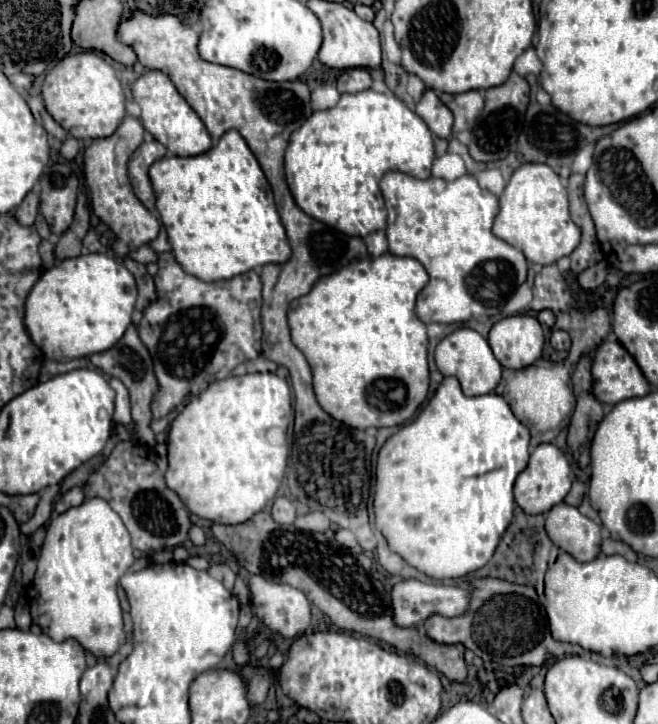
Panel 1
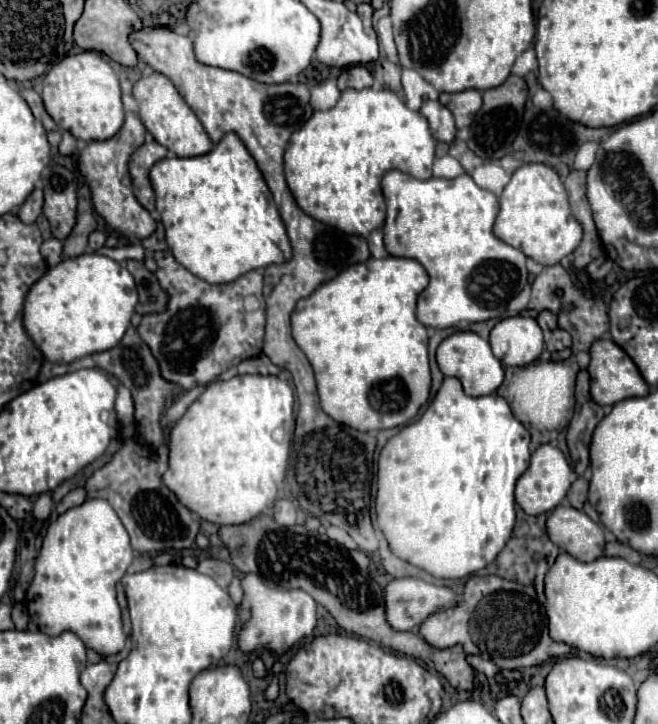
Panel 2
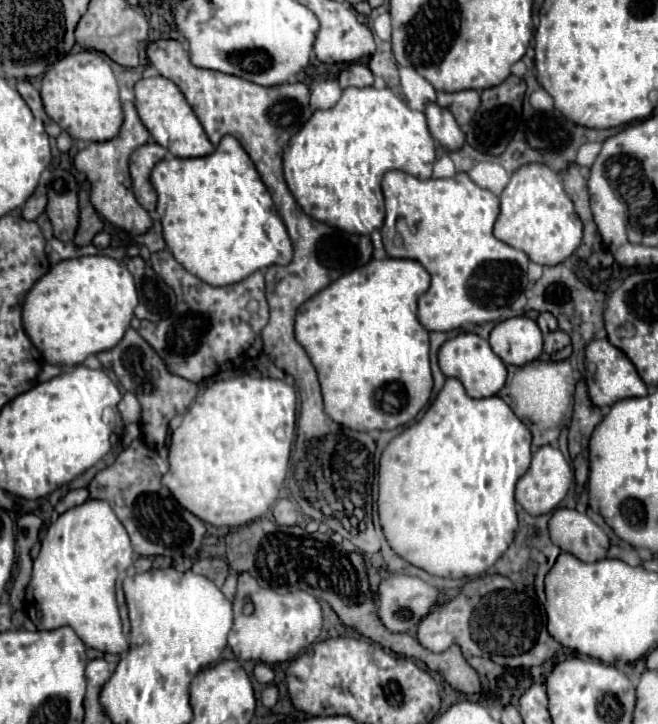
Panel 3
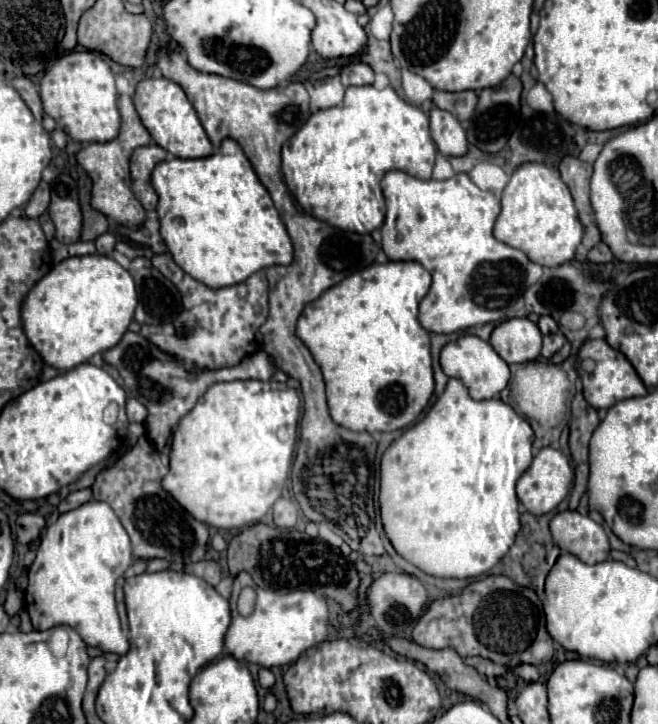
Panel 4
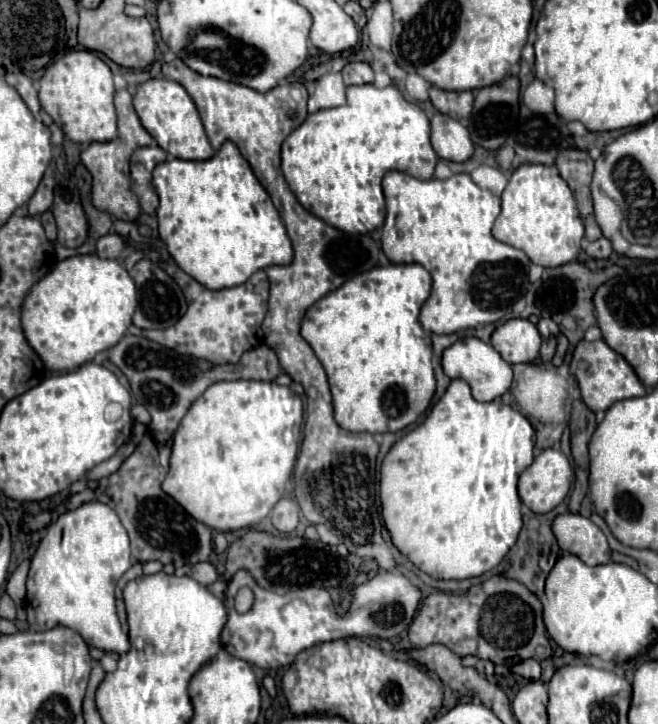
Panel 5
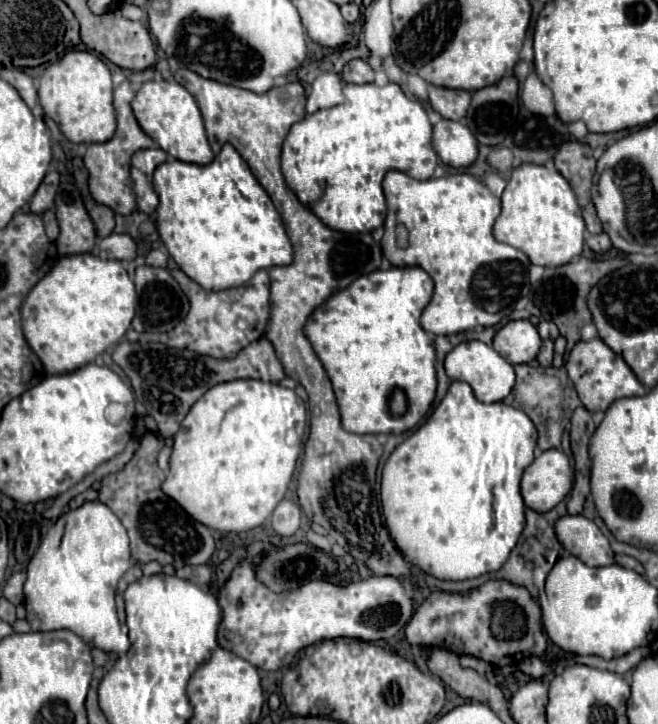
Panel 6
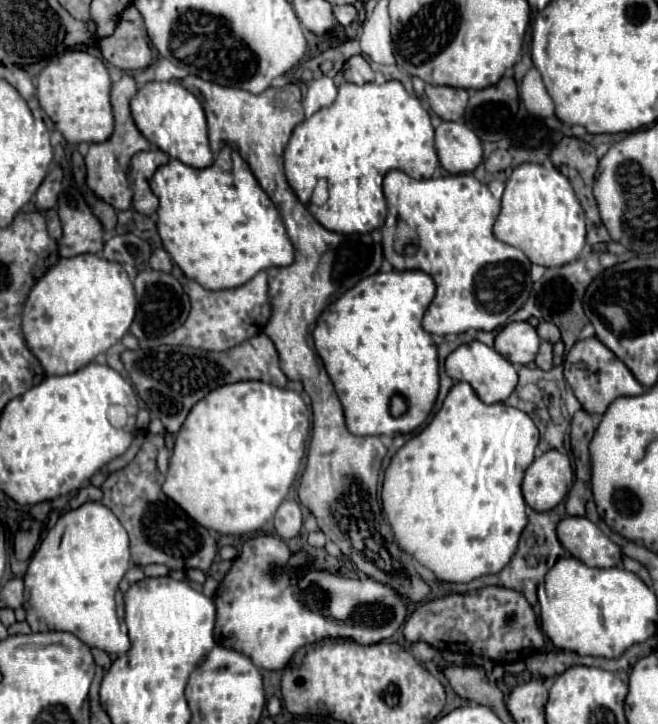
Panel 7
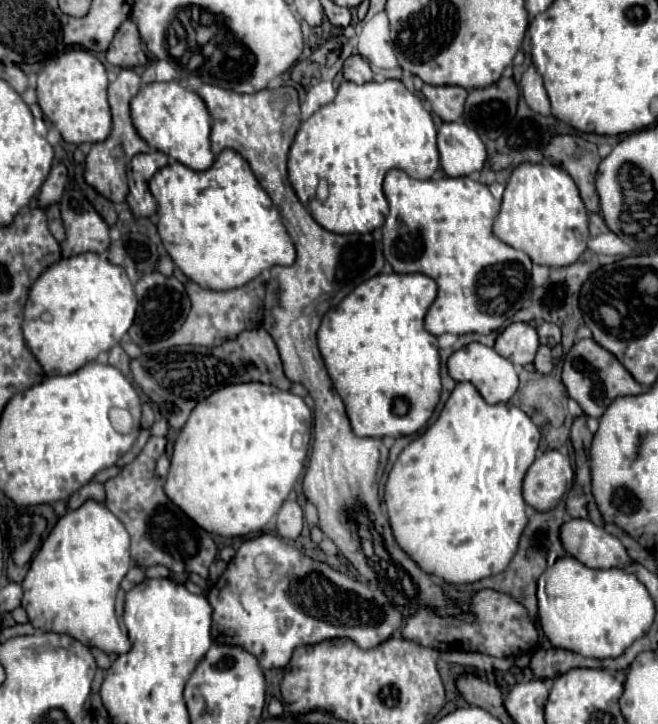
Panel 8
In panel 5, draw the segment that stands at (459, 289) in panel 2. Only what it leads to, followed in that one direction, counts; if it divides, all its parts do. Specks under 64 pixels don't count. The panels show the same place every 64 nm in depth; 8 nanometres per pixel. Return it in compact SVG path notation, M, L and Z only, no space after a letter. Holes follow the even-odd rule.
M392 170L392 172L388 172L388 174L384 176L382 188L384 188L384 196L386 196L386 208L388 208L388 212L386 212L386 222L384 222L384 232L382 232L382 250L384 250L384 254L386 254L388 260L394 262L394 264L420 264L420 266L424 266L424 268L430 272L432 280L434 280L434 290L432 290L432 294L430 294L430 298L424 302L422 312L420 312L420 324L422 324L422 328L424 328L426 332L432 332L432 334L452 334L452 332L462 330L462 328L474 328L474 326L478 326L478 324L492 324L492 322L498 322L498 320L502 320L502 314L506 316L506 314L512 310L514 302L516 302L520 296L526 294L528 284L530 284L530 282L528 282L528 266L530 266L528 256L526 256L522 250L518 250L518 248L512 248L512 246L508 246L508 244L504 244L504 242L498 242L498 240L492 236L492 232L490 232L490 230L492 230L492 224L494 224L494 220L496 220L496 216L500 214L500 198L498 198L498 196L494 196L494 194L488 192L488 190L482 190L468 174L454 174L454 176L448 178L448 180L436 180L436 178L432 178L432 180L416 180L416 178L408 176L408 174L404 174L404 172Z

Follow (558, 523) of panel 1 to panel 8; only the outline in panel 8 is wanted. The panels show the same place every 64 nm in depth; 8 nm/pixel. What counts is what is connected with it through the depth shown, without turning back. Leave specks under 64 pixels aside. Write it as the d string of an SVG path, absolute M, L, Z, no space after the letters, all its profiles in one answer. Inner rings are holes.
M570 520L560 528L564 550L588 568L624 568L632 560L622 542L590 520Z

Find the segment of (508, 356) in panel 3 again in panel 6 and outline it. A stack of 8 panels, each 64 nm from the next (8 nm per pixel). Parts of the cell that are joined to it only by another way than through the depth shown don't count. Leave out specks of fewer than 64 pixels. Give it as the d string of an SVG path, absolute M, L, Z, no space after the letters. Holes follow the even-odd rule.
M512 320L494 336L494 350L514 366L534 362L540 344L538 330L528 320Z

